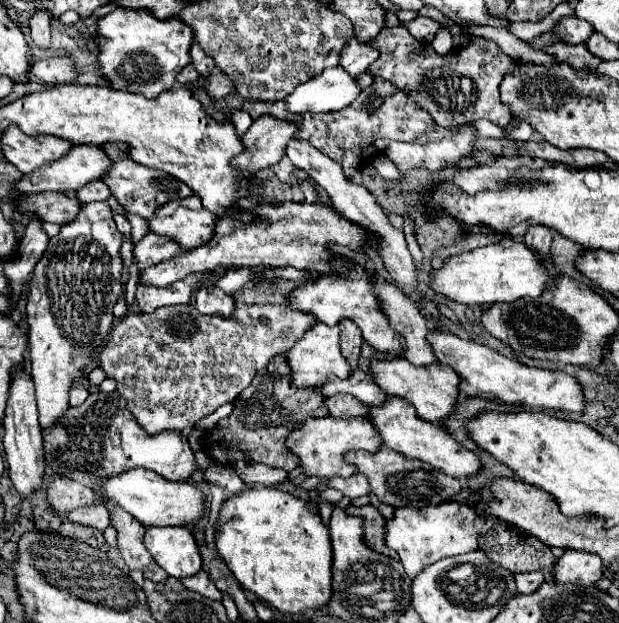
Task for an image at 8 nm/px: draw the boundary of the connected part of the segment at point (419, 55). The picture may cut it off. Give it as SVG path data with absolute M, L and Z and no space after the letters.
M396 26L382 30L372 44L380 48L380 58L368 70L398 88L408 88L412 100L428 110L438 126L460 126L480 118L506 126L512 120L508 106L500 102L500 82L504 74L512 74L518 62L506 56L496 42L476 36L466 48L454 48L440 56L428 42L416 42L404 26Z

